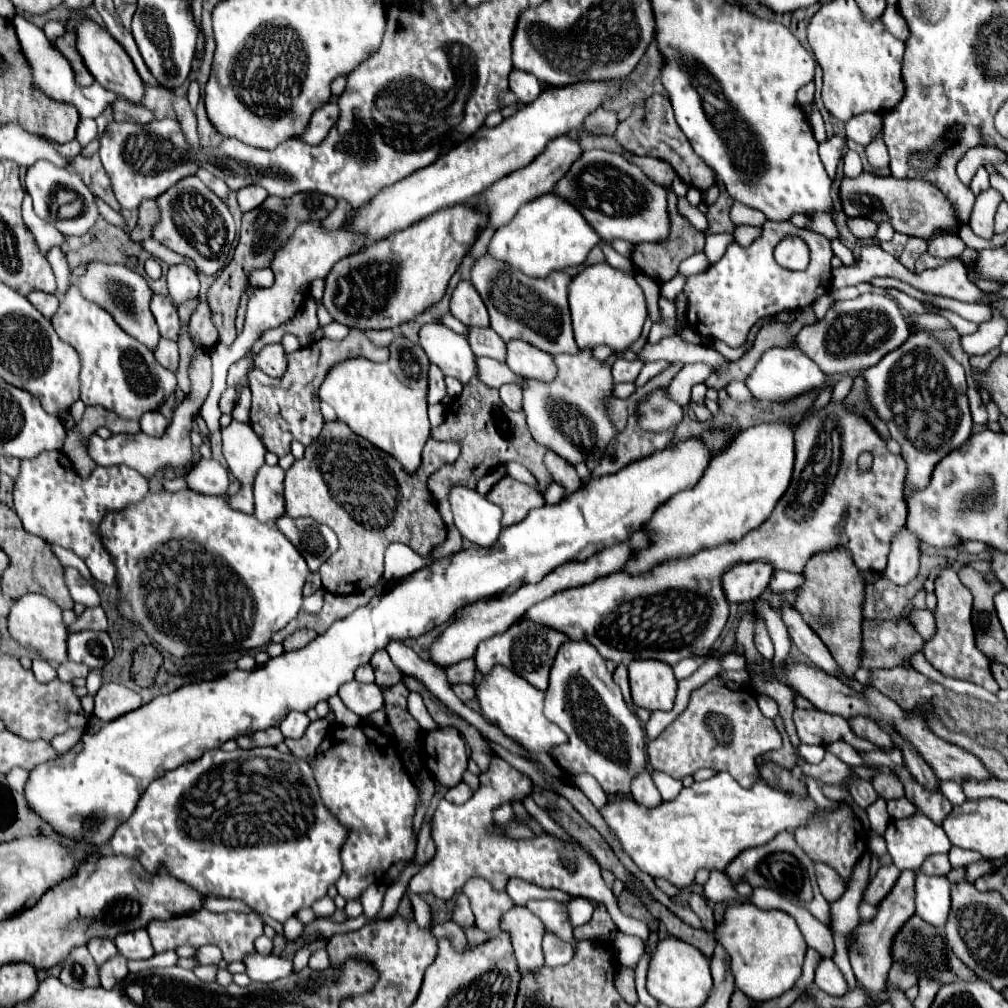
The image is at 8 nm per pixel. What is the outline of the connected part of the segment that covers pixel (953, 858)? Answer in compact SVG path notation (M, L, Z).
M951 847L949 851L949 861L951 861L951 867L961 867L961 865L969 865L973 861L981 861L983 855L979 853L973 853L973 851L963 851L961 847Z

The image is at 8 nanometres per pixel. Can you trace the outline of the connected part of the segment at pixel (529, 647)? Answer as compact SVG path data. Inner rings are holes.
M513 623L505 633L499 633L487 641L483 641L475 653L475 661L477 661L477 671L487 677L491 673L491 669L495 665L503 665L511 671L515 671L517 675L521 675L525 681L537 685L537 689L545 691L547 689L547 681L549 681L549 669L551 663L555 659L557 647L567 641L567 637L563 633L557 633L553 629L547 627L539 627L535 623ZM535 627L539 633L529 633L529 629Z

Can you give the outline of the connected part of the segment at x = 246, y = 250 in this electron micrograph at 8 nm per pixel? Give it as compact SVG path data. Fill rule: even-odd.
M297 193L297 195L291 197L291 201L281 199L281 197L267 197L263 201L263 205L259 205L257 209L243 213L241 239L239 239L239 245L235 249L235 255L207 291L207 305L211 309L211 319L213 319L213 323L217 327L217 333L219 333L219 343L231 345L237 337L235 315L237 315L239 299L249 285L251 271L271 267L271 255L275 255L275 247L281 247L283 243L287 243L287 239L293 235L293 231L299 223L307 223L311 219L321 219L323 217L321 213L333 211L335 205L337 205L337 201L329 195Z

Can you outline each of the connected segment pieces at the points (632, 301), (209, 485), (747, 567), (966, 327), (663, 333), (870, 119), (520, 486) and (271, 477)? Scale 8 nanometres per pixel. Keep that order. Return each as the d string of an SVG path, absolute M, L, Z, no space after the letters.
M607 263L591 265L573 277L569 285L569 309L574 338L581 349L607 345L613 351L627 351L641 337L643 321L647 317L641 287L631 275L625 275Z
M201 459L185 479L193 491L203 495L225 495L229 487L227 469L215 459Z
M761 561L739 563L721 575L723 593L727 595L729 603L753 601L765 591L771 575L773 575L773 567L769 563L761 563Z
M939 311L938 315L945 315L951 323L953 323L953 327L957 329L957 333L959 335L967 335L967 333L975 333L977 329L979 329L979 325L977 323L973 323L973 321L967 321L967 319L963 319L961 315L957 315L957 313L953 313L953 311Z
M660 298L659 309L661 321L653 323L651 333L649 333L649 341L653 341L653 343L659 343L659 339L663 339L663 337L667 337L667 335L673 335L673 333L677 333L677 329L679 329L679 327L677 327L674 300Z
M859 113L845 123L847 139L859 145L867 145L883 127L883 117L877 113Z
M505 475L499 483L491 487L487 499L503 509L503 521L501 521L503 527L523 521L531 509L545 505L543 493L539 493L535 487L527 483L515 481L509 475Z
M263 465L253 483L253 495L255 495L255 517L261 523L273 523L277 517L285 513L283 503L283 479L285 471L275 465Z

